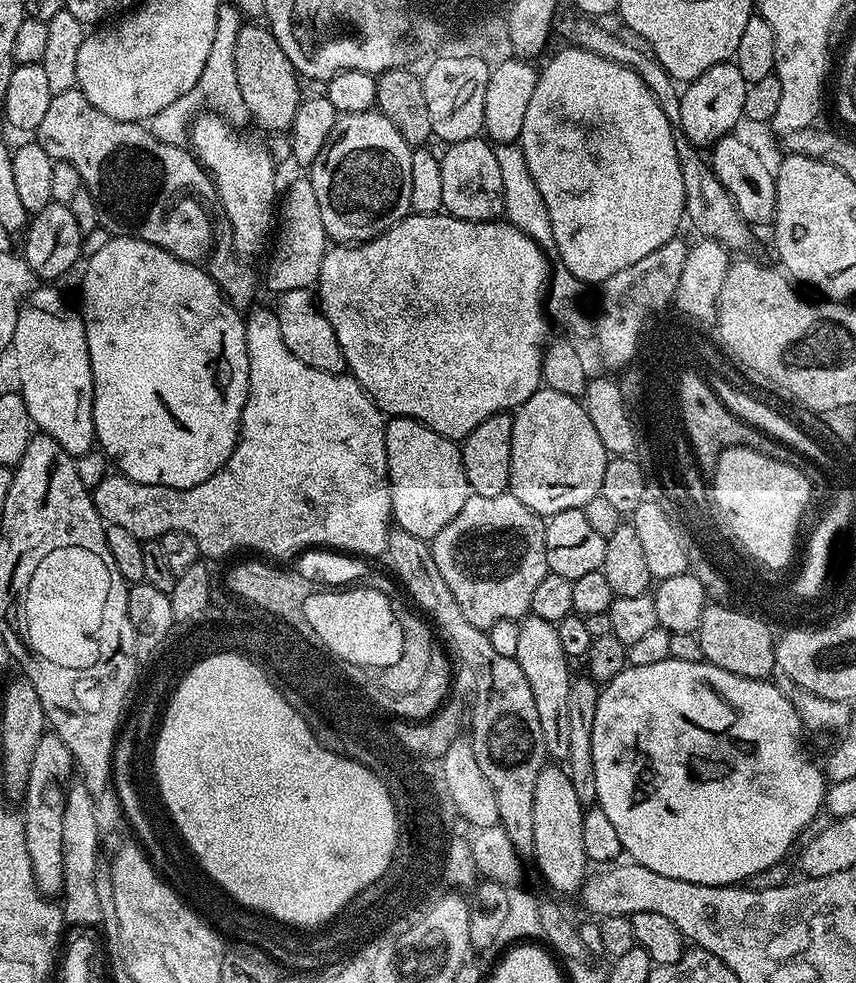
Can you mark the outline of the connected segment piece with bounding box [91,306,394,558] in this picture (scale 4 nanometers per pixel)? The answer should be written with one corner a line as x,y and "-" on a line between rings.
256,306
247,313
244,321
246,330
246,354
248,355
248,397
246,406
242,410
240,419
240,437
236,440
236,449
230,454
230,458
217,472
206,482
189,488
167,488
166,486
150,486
142,482
134,482
127,476
113,474
105,480
100,480
91,489
92,501
103,518
105,525
113,524
122,526
129,534
134,534
141,540
159,540
162,534
170,534
170,530
182,530
198,542
201,553
207,556
224,556
235,548
253,548
256,552
265,552
265,557
292,556
317,546
323,546
329,550
355,554
360,558
368,556
383,557
388,550
388,534
392,531
392,499
388,489
388,459
386,458
386,438
384,437
385,417
372,401
371,396
364,391
364,387
358,383
351,374
338,372
323,372
317,368
311,368
306,362
302,362
282,342
282,330
278,326
278,318
270,307
260,308

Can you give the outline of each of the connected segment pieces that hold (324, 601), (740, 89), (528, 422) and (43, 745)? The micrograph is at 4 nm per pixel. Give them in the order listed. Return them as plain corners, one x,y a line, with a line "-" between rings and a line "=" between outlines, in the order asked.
367,586
313,590
304,603
306,622
338,658
360,668
383,670
402,658
402,626
388,595
=
728,62
715,64
701,74
698,82
689,83
680,96
680,122
678,120
678,128
688,142
704,150
729,135
735,129
732,127
744,120
748,85
740,71
=
544,386
520,407
512,416
512,445
510,446
510,495
518,498
522,506
526,506
541,518
558,514
562,510
584,508
590,498
600,495
602,474
606,474
606,466
610,453
602,446
602,438
598,438
598,430
594,430
594,422
586,414
583,403
577,397
567,396
558,390
=
45,731
44,737
34,749
34,758
30,762
30,778
26,782
26,790
22,797
22,815
24,817
24,833
26,834
26,852
30,854
30,862
34,870
36,888
45,897
52,898
63,889
63,852
62,852
62,826
63,812
67,805
67,791
74,780
74,761
70,750
66,750
66,742
58,738
56,733

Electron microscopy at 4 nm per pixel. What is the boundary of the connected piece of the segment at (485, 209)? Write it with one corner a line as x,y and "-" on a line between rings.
483,135
469,140
459,140
456,144
448,144
443,156
439,157
442,170
442,202
443,211
460,220
500,220
504,216
504,191
502,190
502,174
498,171
496,148

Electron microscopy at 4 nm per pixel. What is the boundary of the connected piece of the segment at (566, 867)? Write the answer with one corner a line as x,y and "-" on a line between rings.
545,766
534,786
534,850
532,856
544,880
556,892
577,893
583,887
590,861
582,839
585,805
578,802
574,782
560,766

